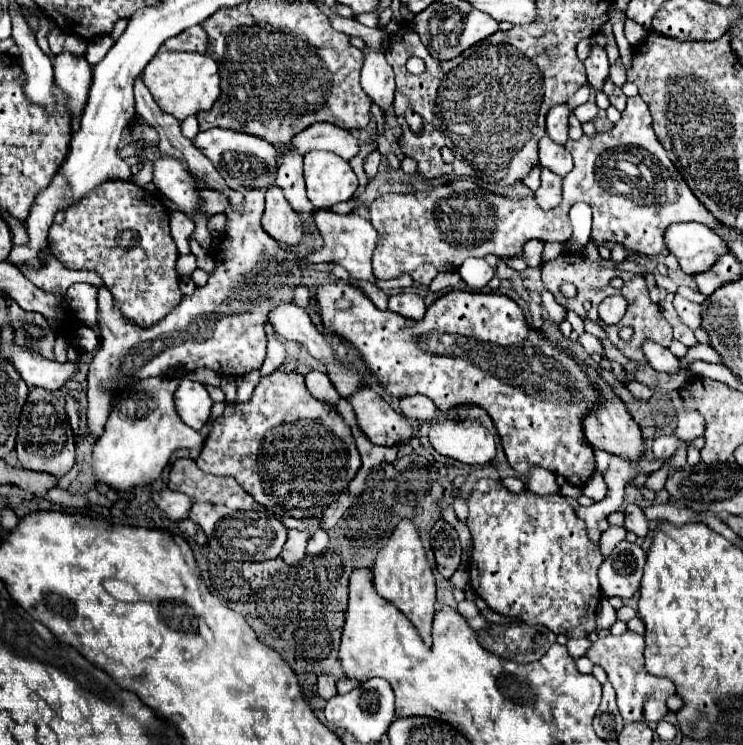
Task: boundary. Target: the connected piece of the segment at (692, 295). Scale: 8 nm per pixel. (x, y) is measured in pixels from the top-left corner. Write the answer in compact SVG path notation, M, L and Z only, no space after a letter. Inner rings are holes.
M681 286L677 289L677 292L687 300L695 303L703 303L707 300L707 297L700 293L698 290L693 290L689 287Z

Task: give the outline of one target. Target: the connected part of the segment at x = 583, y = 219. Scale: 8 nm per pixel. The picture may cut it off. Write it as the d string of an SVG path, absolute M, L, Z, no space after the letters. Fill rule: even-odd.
M575 203L569 213L573 235L569 245L585 247L591 241L591 209L585 203Z

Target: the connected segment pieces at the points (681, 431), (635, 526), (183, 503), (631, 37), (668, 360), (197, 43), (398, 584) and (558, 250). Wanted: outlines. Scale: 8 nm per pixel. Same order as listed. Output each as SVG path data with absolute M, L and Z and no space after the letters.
M673 391L675 407L677 407L677 425L673 429L673 435L681 441L693 441L695 437L701 437L703 431L703 417L695 411L685 411L681 397Z
M627 505L625 507L625 529L633 531L637 537L645 537L649 531L649 521L643 515L641 507L637 505Z
M163 489L159 493L153 493L153 499L155 499L157 507L161 511L165 511L165 515L171 521L183 521L183 519L189 517L191 501L183 493L177 493L177 491L171 491L171 489Z
M626 19L624 24L624 33L633 47L641 44L648 35L648 32L642 26L631 19Z
M645 339L643 341L643 353L647 363L657 369L657 371L667 371L667 373L677 373L679 371L679 359L663 345L657 345L655 341Z
M201 25L189 27L183 33L165 41L163 49L165 51L199 51L199 53L203 53L207 49L207 33Z
M401 519L395 525L385 547L379 549L373 565L373 583L377 593L383 599L391 601L401 613L405 613L407 619L417 627L423 641L431 645L431 621L435 613L435 577L413 519Z
M547 242L544 244L544 249L542 253L541 263L545 263L545 261L549 261L551 259L555 259L558 257L564 250L564 245L557 242Z

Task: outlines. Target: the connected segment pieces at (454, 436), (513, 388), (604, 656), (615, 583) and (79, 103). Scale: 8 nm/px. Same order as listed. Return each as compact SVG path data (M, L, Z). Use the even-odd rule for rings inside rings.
M479 421L431 423L429 439L437 453L475 465L495 457L495 439Z
M337 279L317 285L315 301L325 331L351 343L351 347L363 355L371 375L389 395L399 399L415 393L427 395L443 413L449 413L459 405L477 405L485 409L503 441L509 465L521 475L525 475L531 465L541 465L579 487L593 475L593 449L581 433L581 419L595 399L593 389L575 361L545 341L535 329L527 327L523 311L513 299L497 293L449 291L427 309L421 321L411 321L389 309L377 309L359 287Z
M625 631L619 637L609 635L605 639L597 639L587 651L587 657L593 661L593 665L599 665L605 669L607 679L617 693L617 707L619 707L625 723L643 721L643 705L645 705L645 701L649 701L649 697L653 697L657 701L667 701L671 695L675 695L673 681L669 681L667 677L655 677L649 671L645 671L643 657L641 657L643 649L645 649L643 637L633 631Z
M623 539L599 567L601 591L607 597L613 595L621 599L633 597L641 583L643 565L645 565L645 551L637 543Z
M59 53L53 63L55 85L67 97L67 107L71 113L71 129L79 129L79 115L87 103L87 93L91 85L91 65L83 57L71 53Z

